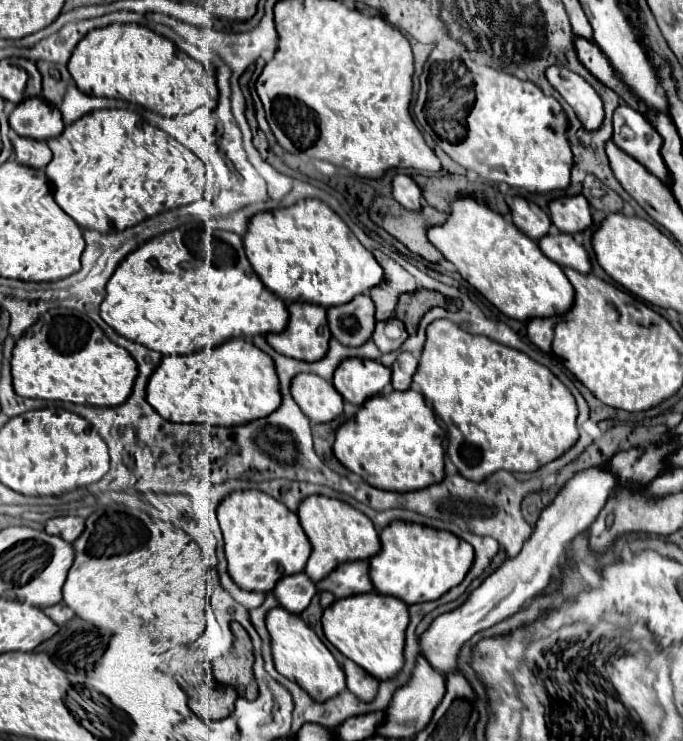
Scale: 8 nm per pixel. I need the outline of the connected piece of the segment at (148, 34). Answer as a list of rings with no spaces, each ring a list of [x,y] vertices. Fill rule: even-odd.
[[[115,24],[89,32],[69,60],[77,88],[91,96],[139,104],[161,116],[183,116],[209,100],[209,72],[171,40],[137,24]]]

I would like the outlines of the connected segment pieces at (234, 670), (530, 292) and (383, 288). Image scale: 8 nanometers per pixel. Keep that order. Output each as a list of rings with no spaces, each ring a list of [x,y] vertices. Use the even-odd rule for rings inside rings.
[[[232,621],[230,623],[232,647],[226,655],[218,655],[213,662],[213,677],[221,684],[233,686],[239,696],[247,700],[257,698],[257,682],[253,676],[253,644],[247,630]],[[220,656],[220,657],[219,657]]]
[[[463,198],[451,204],[451,216],[447,218],[445,224],[433,226],[427,232],[427,238],[433,242],[433,246],[457,266],[459,274],[477,290],[481,292],[495,308],[499,308],[505,316],[527,322],[531,318],[541,318],[541,316],[559,316],[571,310],[575,292],[571,282],[567,280],[563,268],[549,260],[537,242],[521,234],[513,222],[507,222],[501,214],[489,210],[487,206],[477,204],[475,200]]]
[[[373,250],[373,256],[381,264],[381,268],[385,270],[385,276],[369,292],[369,296],[371,296],[371,300],[375,302],[375,308],[377,308],[375,318],[377,320],[389,320],[393,316],[399,294],[415,292],[417,286],[415,286],[415,278],[409,272],[405,272],[395,260],[391,260],[389,256],[385,256],[379,250]]]

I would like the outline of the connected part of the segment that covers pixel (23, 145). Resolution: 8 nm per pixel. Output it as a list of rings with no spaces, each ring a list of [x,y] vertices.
[[[13,130],[9,132],[9,138],[15,148],[15,160],[23,166],[31,168],[45,168],[51,162],[51,150],[47,142],[43,140],[33,140],[33,138],[23,138],[15,134]]]

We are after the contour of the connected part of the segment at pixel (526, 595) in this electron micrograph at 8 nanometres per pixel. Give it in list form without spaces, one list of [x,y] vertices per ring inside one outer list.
[[[603,466],[575,474],[575,478],[571,478],[567,486],[555,496],[555,500],[541,512],[537,526],[531,538],[525,542],[521,554],[515,558],[507,558],[503,566],[499,566],[477,590],[471,592],[463,606],[439,616],[431,624],[431,628],[421,636],[419,644],[425,658],[429,658],[429,662],[441,674],[451,674],[461,646],[473,634],[487,630],[493,624],[515,614],[529,598],[537,596],[549,584],[555,568],[559,566],[559,558],[567,548],[567,542],[571,542],[575,536],[579,536],[591,526],[615,486],[615,476],[611,476],[611,472],[605,472]]]

